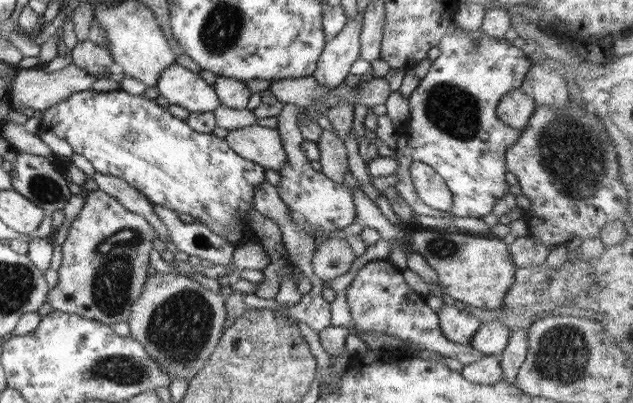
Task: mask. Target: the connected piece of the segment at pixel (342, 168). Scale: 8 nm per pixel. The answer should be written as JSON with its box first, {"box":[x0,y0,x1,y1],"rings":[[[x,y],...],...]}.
{"box":[317,130,349,184],"rings":[[[323,130],[322,135],[317,141],[317,145],[321,153],[319,159],[323,167],[321,172],[332,181],[342,184],[342,181],[344,181],[344,174],[349,170],[347,150],[343,141],[336,135],[336,133],[330,132],[329,130]]]}

